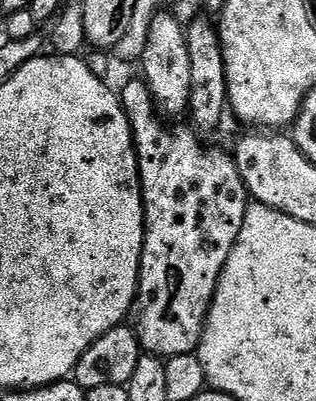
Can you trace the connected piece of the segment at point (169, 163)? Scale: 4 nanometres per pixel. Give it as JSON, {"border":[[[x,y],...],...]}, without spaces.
{"border":[[[137,77],[120,91],[122,108],[126,110],[126,116],[130,122],[130,132],[134,134],[134,151],[138,155],[138,179],[142,183],[142,208],[146,218],[146,232],[144,233],[144,245],[142,246],[142,260],[140,261],[140,273],[138,274],[138,295],[134,298],[132,308],[132,326],[135,335],[138,336],[138,344],[147,355],[157,355],[165,361],[177,355],[193,355],[197,352],[198,343],[202,339],[202,330],[206,327],[206,316],[210,314],[210,303],[214,300],[214,294],[218,288],[218,279],[222,276],[224,265],[240,237],[240,229],[244,225],[244,217],[248,206],[248,192],[244,181],[238,172],[238,166],[234,164],[233,154],[222,151],[209,151],[209,146],[204,145],[203,140],[194,134],[189,126],[165,127],[163,116],[159,114],[154,105],[154,98],[150,92],[150,86],[145,78]]]}

